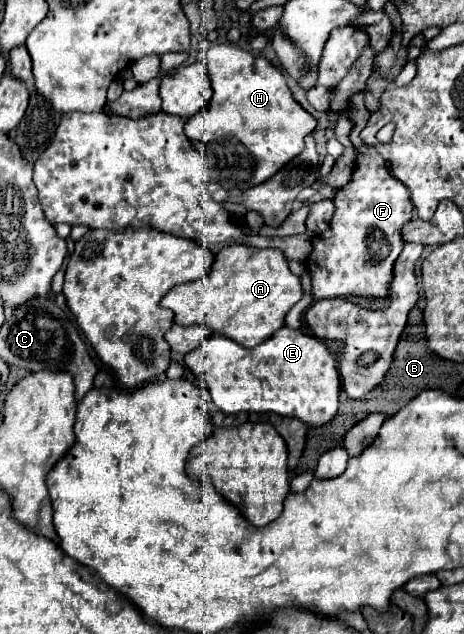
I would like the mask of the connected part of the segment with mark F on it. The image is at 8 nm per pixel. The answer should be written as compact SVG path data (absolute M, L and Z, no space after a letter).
M374 146L358 148L360 158L352 180L336 192L336 212L330 220L330 228L322 234L312 238L312 252L308 256L308 272L312 276L312 294L314 298L336 298L336 296L362 296L362 298L388 298L390 296L390 282L392 282L392 268L396 258L404 248L402 240L402 226L412 220L412 202L408 190L400 180L392 176L384 158L376 152Z

